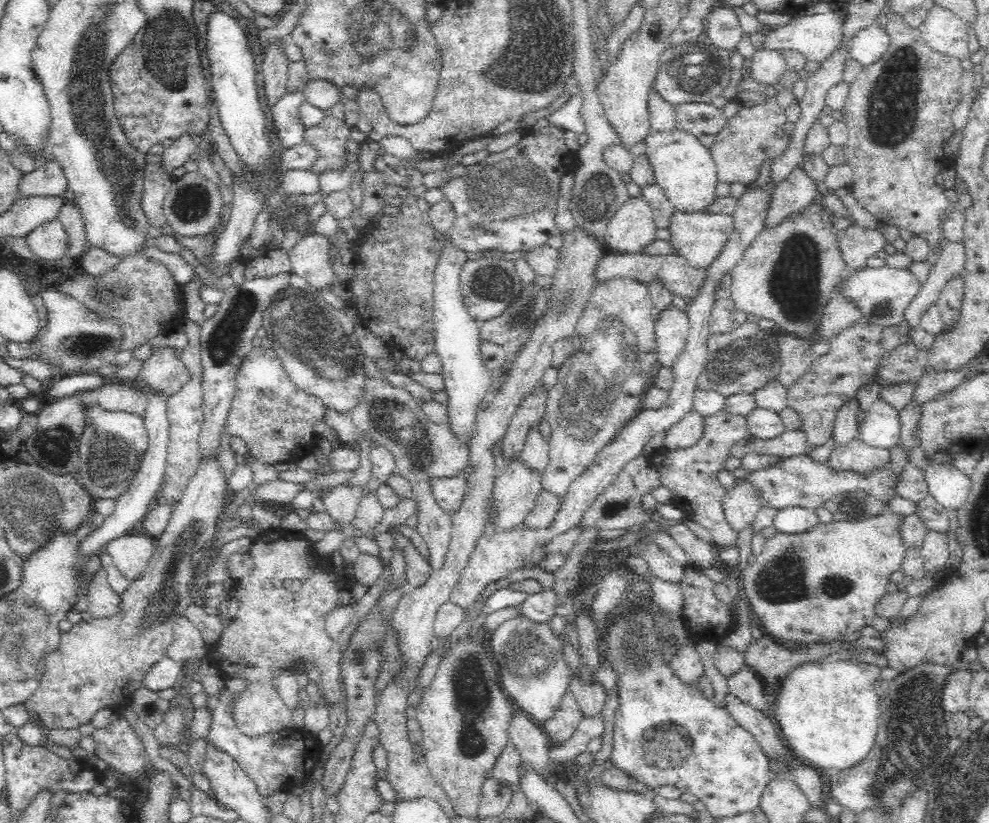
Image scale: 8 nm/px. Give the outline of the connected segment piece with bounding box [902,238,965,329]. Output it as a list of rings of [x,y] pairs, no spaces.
[[[964,238],[957,241],[948,241],[942,246],[939,257],[932,264],[929,276],[924,282],[917,298],[910,302],[902,315],[903,324],[907,328],[918,328],[924,312],[935,304],[941,288],[954,275],[962,273],[965,263]]]

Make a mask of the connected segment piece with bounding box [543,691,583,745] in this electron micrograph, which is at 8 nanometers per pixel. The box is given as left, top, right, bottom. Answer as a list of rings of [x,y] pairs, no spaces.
[[[568,691],[562,698],[556,714],[543,723],[547,738],[552,742],[551,745],[560,745],[566,742],[574,734],[582,717],[578,701]]]

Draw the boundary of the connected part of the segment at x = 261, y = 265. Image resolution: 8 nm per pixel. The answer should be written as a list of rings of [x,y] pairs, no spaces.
[[[274,249],[266,251],[245,263],[244,276],[246,280],[272,276],[279,272],[291,270],[288,250]]]

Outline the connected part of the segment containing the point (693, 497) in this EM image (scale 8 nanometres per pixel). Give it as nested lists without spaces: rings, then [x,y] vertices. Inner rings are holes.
[[[726,410],[716,412],[714,416],[704,417],[704,436],[702,441],[696,442],[688,449],[670,450],[670,464],[664,466],[660,451],[647,454],[650,462],[659,472],[659,481],[671,492],[673,506],[681,507],[686,516],[705,528],[711,536],[715,547],[734,547],[737,545],[738,531],[732,528],[730,521],[726,519],[724,507],[722,507],[723,496],[726,488],[716,478],[716,474],[726,464],[728,456],[732,456],[732,448],[736,444],[742,444],[751,437],[750,428],[746,417],[737,415]]]

